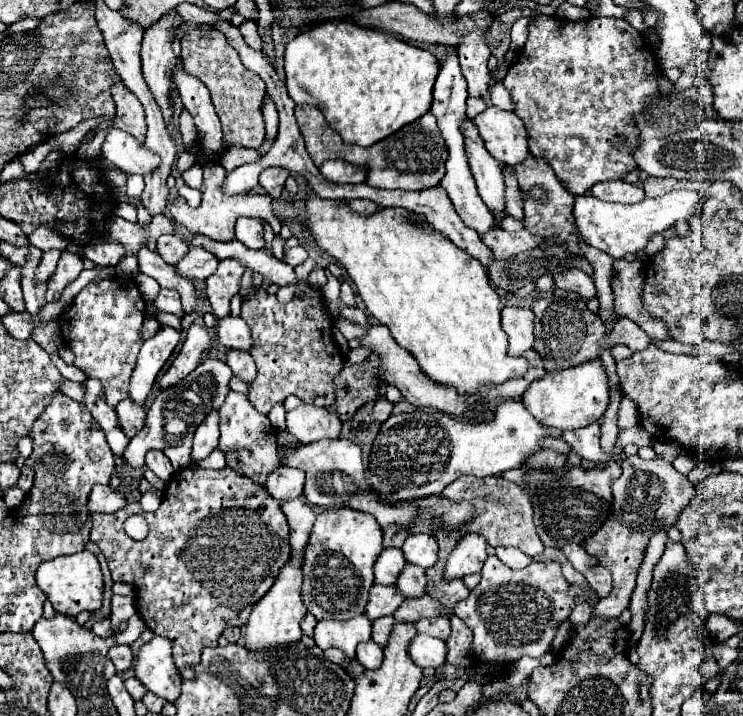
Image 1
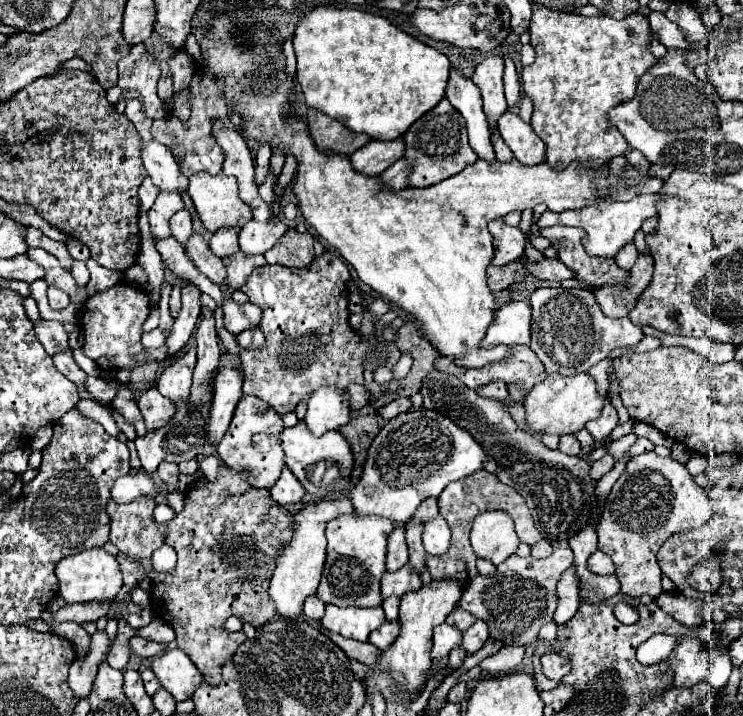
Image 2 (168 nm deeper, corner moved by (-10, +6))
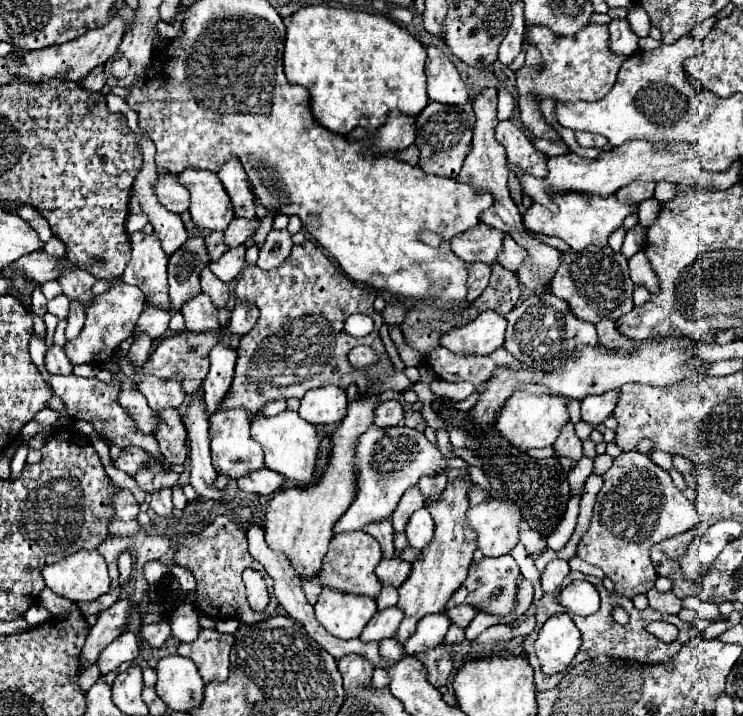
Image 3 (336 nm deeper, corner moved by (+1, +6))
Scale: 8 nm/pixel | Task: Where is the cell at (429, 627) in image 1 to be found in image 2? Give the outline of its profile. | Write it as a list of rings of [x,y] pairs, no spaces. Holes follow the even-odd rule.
[[[457,608],[455,612],[451,612],[451,616],[447,616],[447,624],[457,626],[461,632],[465,632],[465,630],[475,622],[475,620],[477,620],[477,618],[475,618],[473,614],[465,612],[463,608]]]

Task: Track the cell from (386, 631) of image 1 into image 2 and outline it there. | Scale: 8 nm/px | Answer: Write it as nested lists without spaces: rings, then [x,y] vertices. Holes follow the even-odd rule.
[[[389,596],[389,598],[385,598],[385,602],[383,602],[383,610],[385,610],[385,614],[387,614],[387,620],[397,620],[399,616],[399,596]]]

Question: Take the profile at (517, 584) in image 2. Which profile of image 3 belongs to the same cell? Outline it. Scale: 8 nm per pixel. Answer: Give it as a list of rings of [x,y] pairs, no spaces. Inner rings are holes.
[[[510,554],[500,558],[484,558],[478,564],[470,564],[466,582],[458,588],[458,592],[452,596],[448,606],[470,604],[478,612],[484,610],[484,612],[492,612],[494,616],[510,616],[516,608],[516,594],[518,594],[520,580],[522,580],[522,572]]]

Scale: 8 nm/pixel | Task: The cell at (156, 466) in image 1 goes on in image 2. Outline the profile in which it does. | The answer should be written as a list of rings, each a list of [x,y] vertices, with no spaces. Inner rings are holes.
[[[161,464],[159,470],[157,470],[159,478],[163,484],[167,484],[169,492],[177,492],[177,482],[179,482],[179,470],[177,470],[177,464]]]

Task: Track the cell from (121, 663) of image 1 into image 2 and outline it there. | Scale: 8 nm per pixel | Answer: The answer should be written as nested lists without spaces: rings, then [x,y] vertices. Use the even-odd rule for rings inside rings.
[[[141,636],[131,638],[131,652],[141,658],[153,658],[153,656],[161,654],[163,650],[167,650],[167,644],[159,644],[159,642],[141,638]]]

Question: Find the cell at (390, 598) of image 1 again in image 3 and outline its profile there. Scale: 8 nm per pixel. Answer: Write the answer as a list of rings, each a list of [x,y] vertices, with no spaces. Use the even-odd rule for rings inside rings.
[[[384,558],[376,568],[376,576],[382,584],[390,584],[398,588],[410,576],[410,564],[400,558],[390,558],[390,560]]]

